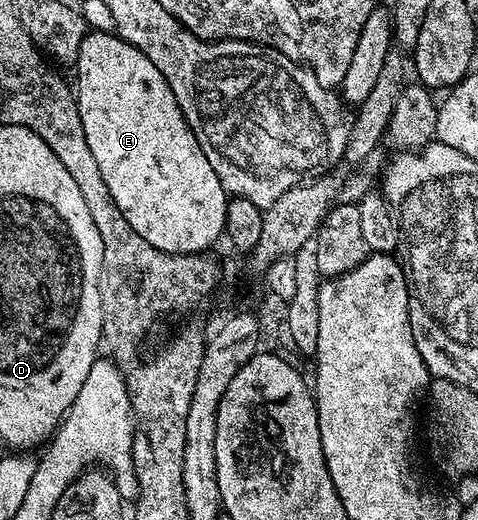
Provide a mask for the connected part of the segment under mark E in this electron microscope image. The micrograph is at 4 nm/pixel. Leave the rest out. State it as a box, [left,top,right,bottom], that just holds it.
[76,31,228,255]

